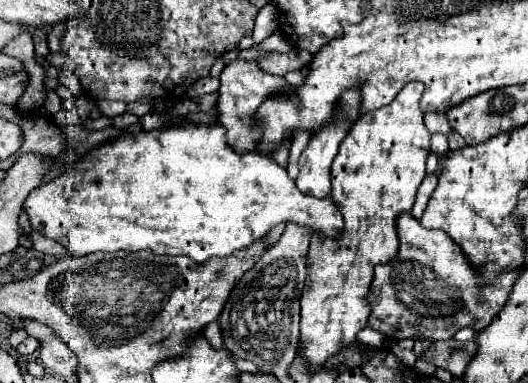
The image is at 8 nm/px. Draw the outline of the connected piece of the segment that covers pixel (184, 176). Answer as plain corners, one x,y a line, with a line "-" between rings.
183,124
183,126
165,126
165,128
159,128
159,130
151,130
151,132
139,130
139,132
121,134
119,138
113,138
113,140
93,148
79,162
73,164
73,170
61,174
53,182
47,182
47,184
41,184
39,188
35,188
29,194
29,198
25,200
23,208
27,210
27,216
29,216
29,222
31,222
33,230
41,232
43,236
47,236
51,240
59,240
75,256
91,254
91,252
97,252
97,250
105,250
105,252
151,250
151,252
155,252
159,256
161,254
171,254
171,256
185,254
185,256
189,256
195,262
205,262
211,256
229,256
229,254
233,254
233,250
249,246
257,238
265,236
279,222
305,224
305,226
311,226
315,232
321,232
321,234
327,234
327,236
337,236
337,232
341,232
341,228
343,228
343,218
339,216
339,210
335,208
335,204
329,198
321,200
321,198
303,194
295,186
295,182
287,176
287,170
283,166
279,166
275,160
267,158
267,156
253,154
253,152
245,152
245,154
235,152
225,142
225,132
223,132
223,126
219,126
219,124

